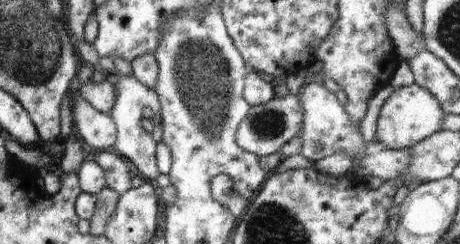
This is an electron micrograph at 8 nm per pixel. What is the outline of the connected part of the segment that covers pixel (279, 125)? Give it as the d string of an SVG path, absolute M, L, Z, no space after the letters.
M295 89L280 99L274 96L268 103L251 106L248 115L238 125L236 145L259 157L270 155L270 153L280 153L285 143L298 137L298 133L302 129L302 115L301 101Z

